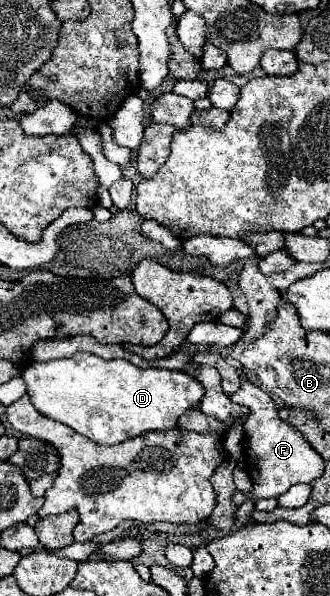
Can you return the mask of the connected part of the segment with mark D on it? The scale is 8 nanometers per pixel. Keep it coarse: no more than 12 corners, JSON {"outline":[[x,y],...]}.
{"outline":[[91,353],[33,361],[39,413],[99,445],[175,429],[205,395],[183,371]]}

